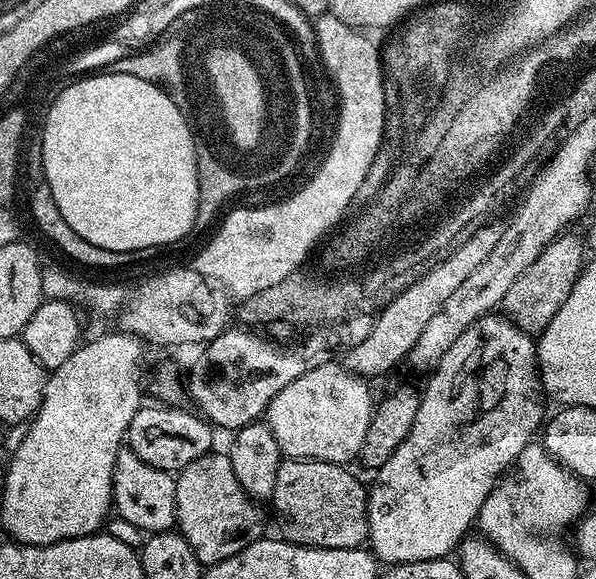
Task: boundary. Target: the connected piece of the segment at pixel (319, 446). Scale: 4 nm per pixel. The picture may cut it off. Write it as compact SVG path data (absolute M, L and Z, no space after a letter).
M337 361L304 372L300 380L292 380L268 404L264 415L266 426L286 458L311 462L350 464L357 459L360 444L368 436L368 424L374 414L375 399L370 399L367 379L351 374Z

